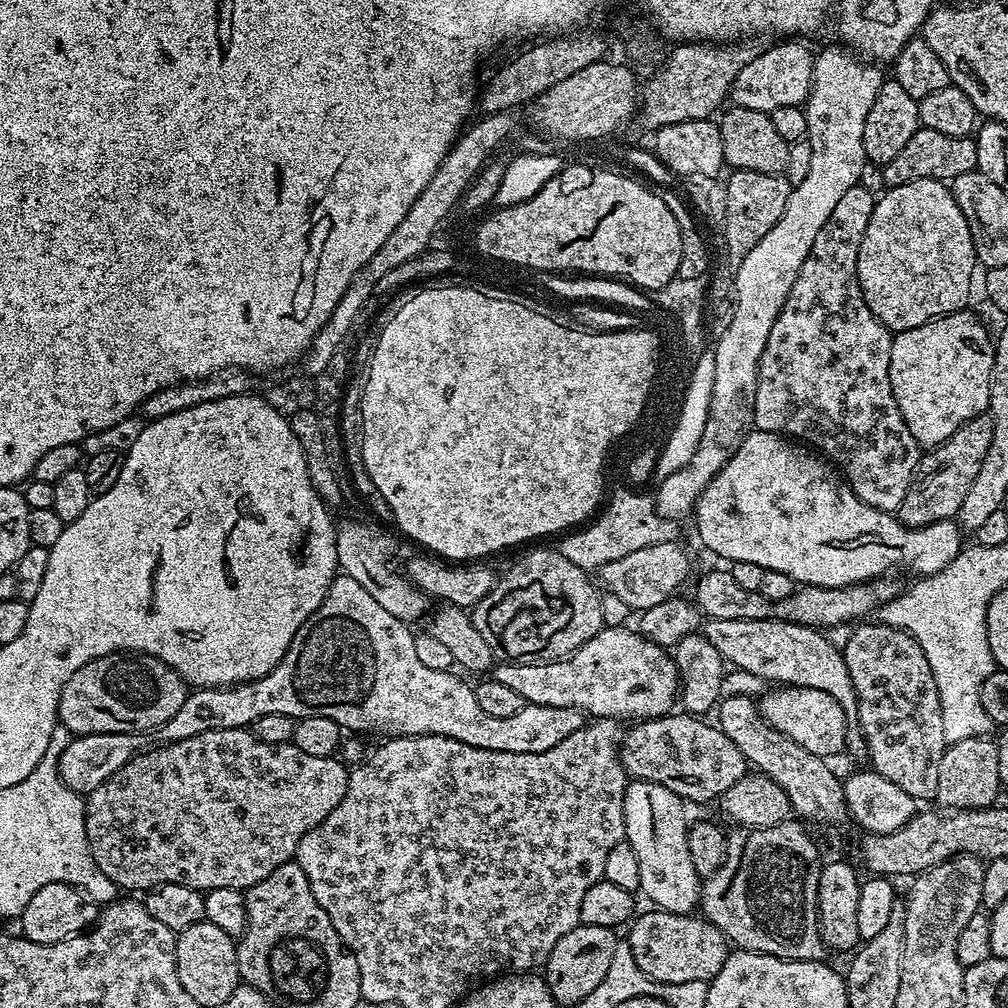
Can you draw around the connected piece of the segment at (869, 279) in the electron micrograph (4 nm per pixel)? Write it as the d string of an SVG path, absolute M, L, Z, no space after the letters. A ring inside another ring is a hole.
M918 178L914 182L906 182L902 186L888 188L877 199L874 210L870 214L870 222L866 222L866 234L862 234L862 246L858 246L858 282L862 286L862 294L866 298L866 306L876 315L881 322L893 333L905 332L914 326L922 326L927 320L938 320L942 316L949 316L952 312L959 312L965 307L968 295L972 292L972 275L978 269L974 242L970 234L970 226L966 222L966 214L958 210L958 202L954 202L951 187L943 180Z

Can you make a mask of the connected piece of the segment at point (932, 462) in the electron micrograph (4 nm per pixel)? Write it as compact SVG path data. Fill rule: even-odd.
M991 415L970 418L946 442L936 448L925 451L920 458L918 474L910 482L910 490L906 490L906 498L902 498L902 506L894 513L897 520L907 528L930 526L934 522L951 520L958 514L958 506L966 498L974 478L982 466L982 458L986 458L986 450L994 438L994 422Z

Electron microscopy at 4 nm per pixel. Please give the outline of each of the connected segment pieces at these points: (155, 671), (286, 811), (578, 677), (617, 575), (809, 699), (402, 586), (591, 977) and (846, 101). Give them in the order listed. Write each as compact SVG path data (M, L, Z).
M111 652L70 674L56 707L58 724L73 737L111 732L145 734L170 722L182 710L189 691L189 685L166 662L143 654Z
M231 728L230 730L206 730L206 734L194 734L194 738L182 738L164 742L159 745L161 748L152 748L141 751L133 760L126 762L118 774L106 778L98 790L87 793L84 806L84 817L86 818L86 838L90 846L90 854L114 882L117 889L126 891L128 894L144 894L150 888L157 888L163 884L173 884L174 886L190 886L199 892L209 892L219 888L238 888L247 890L253 888L262 878L270 878L278 866L289 863L295 857L298 850L298 842L310 830L318 827L322 821L342 802L342 798L348 789L349 765L343 759L336 756L327 756L326 758L314 758L314 754L305 754L303 750L298 750L294 743L279 744L270 746L266 742L258 739L248 728Z
M606 626L563 660L548 660L545 664L497 663L491 679L522 694L525 704L578 708L592 718L633 716L636 722L667 716L673 711L672 703L677 703L680 687L673 653L630 629Z
M658 542L654 546L642 546L642 550L626 554L626 558L606 562L606 566L598 569L598 584L604 592L614 594L614 598L622 598L628 609L639 614L650 610L650 606L658 606L658 602L673 599L679 593L676 591L687 582L691 568L688 552L680 542Z
M780 686L772 691L776 692L759 697L758 707L765 722L774 726L774 730L786 734L786 738L798 742L802 750L810 750L815 756L833 758L845 751L850 718L830 694L807 686Z
M344 520L336 524L336 563L345 576L354 578L394 618L405 622L423 621L429 615L429 597L425 596L407 575L396 576L392 569L392 555L396 544L380 528L372 524L363 524L360 520Z
M580 923L577 928L570 930L570 934L565 934L558 941L558 946L554 946L546 965L548 989L552 991L557 1005L574 1006L602 983L614 958L614 950L618 943L616 935L618 932L615 928Z
M840 46L824 48L815 53L814 78L812 92L808 95L806 105L806 122L808 123L808 141L810 142L810 170L802 182L794 185L790 198L786 198L786 210L782 210L782 218L774 222L770 234L742 258L742 266L736 271L736 299L732 305L732 317L723 325L724 333L720 341L714 344L714 386L710 397L709 414L706 418L705 430L701 441L694 451L694 456L680 470L671 474L665 480L659 481L657 492L654 492L656 509L660 516L677 522L683 521L684 515L695 509L700 495L710 486L710 482L720 473L722 466L730 462L730 458L742 446L754 425L754 394L758 390L758 366L762 358L762 350L766 346L766 338L770 338L770 330L790 294L790 286L794 286L794 278L798 278L798 270L802 270L802 262L806 254L810 254L810 246L814 246L814 238L818 238L818 230L826 226L826 218L834 211L834 206L842 199L842 194L860 183L862 166L865 164L864 147L862 146L862 126L866 126L866 114L870 114L870 106L874 106L874 98L878 98L878 90L884 85L885 73L879 72L875 63L869 62L851 51Z

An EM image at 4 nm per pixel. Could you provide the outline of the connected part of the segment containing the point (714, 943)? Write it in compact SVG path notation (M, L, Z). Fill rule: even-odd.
M659 910L648 911L652 912L641 911L627 929L629 932L626 943L634 954L634 962L638 962L638 970L642 970L642 974L646 974L651 980L657 980L660 984L681 984L703 980L711 982L718 974L718 970L722 970L730 951L730 942L724 937L722 930L718 930L716 925L705 920L700 914L683 916Z

